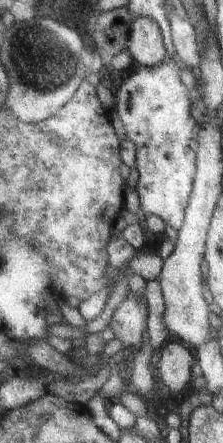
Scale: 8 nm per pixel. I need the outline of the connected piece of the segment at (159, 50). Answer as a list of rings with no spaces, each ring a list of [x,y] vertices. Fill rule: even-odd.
[[[139,16],[132,25],[132,39],[128,43],[137,64],[154,68],[169,58],[162,27],[156,19]]]

